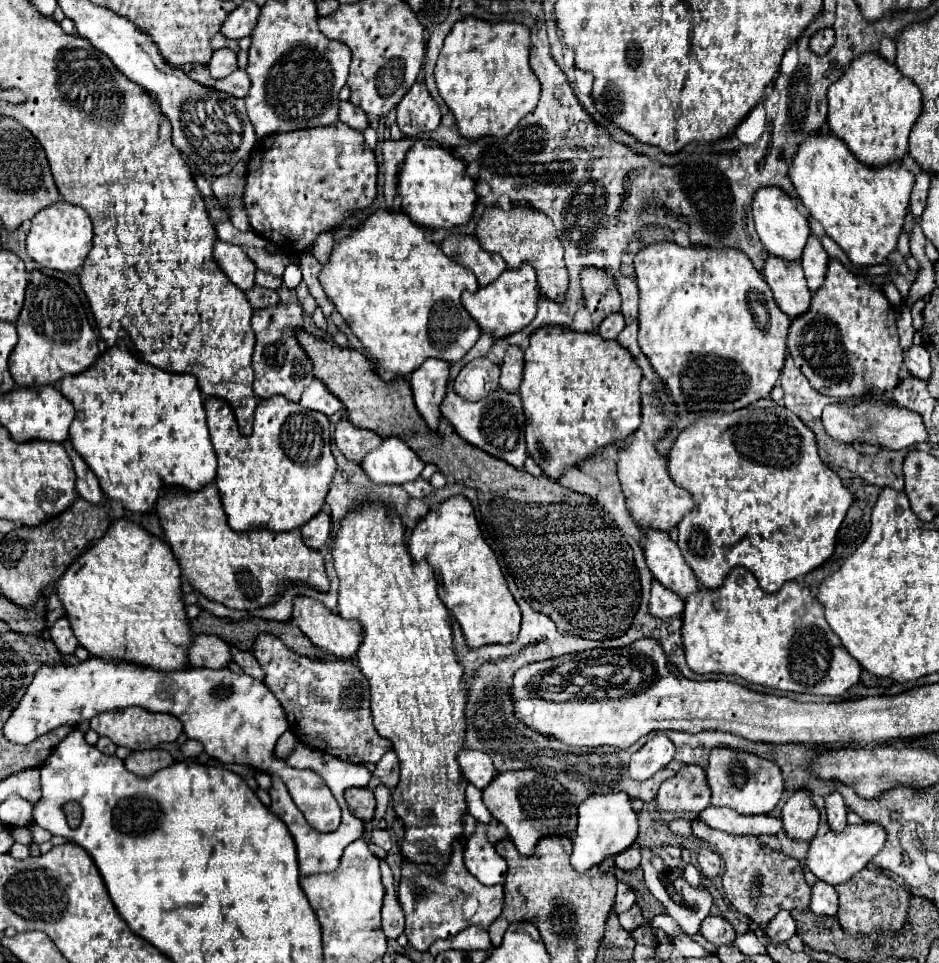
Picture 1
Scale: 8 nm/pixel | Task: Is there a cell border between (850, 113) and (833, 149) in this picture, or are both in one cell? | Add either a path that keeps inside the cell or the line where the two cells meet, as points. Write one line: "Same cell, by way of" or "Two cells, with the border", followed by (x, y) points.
Two cells, with the border (831, 133), (836, 138), (840, 138), (848, 147), (848, 150), (866, 166), (884, 167), (900, 163)

